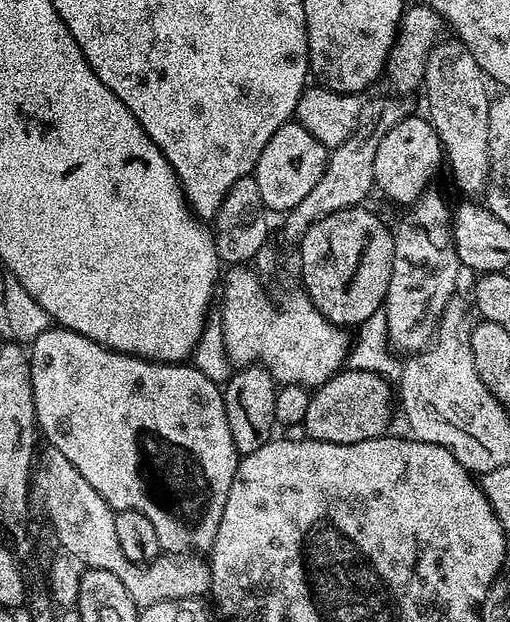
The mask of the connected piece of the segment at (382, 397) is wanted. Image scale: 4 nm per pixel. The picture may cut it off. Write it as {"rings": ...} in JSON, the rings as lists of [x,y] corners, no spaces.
{"rings":[[[345,367],[312,392],[303,422],[307,439],[353,444],[383,436],[389,431],[392,404],[394,408],[394,388],[387,379],[378,373]]]}

